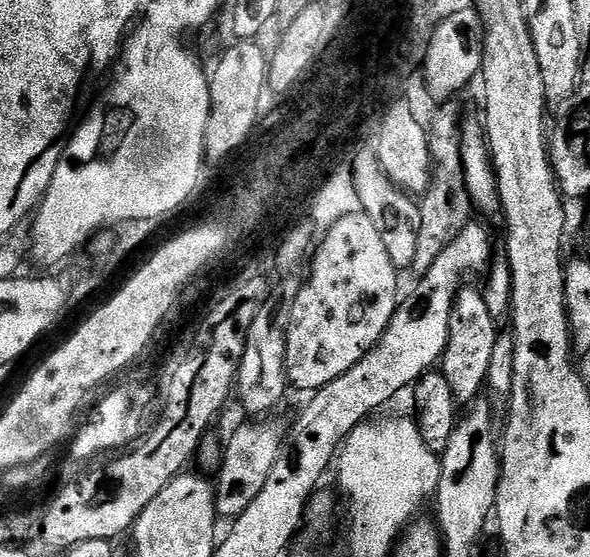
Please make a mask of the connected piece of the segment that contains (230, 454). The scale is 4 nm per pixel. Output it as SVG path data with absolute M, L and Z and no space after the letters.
M246 420L243 426L234 430L230 439L225 439L222 451L222 464L217 471L216 493L214 505L219 519L233 520L256 500L256 495L264 489L268 481L268 472L272 472L272 464L276 464L276 456L280 456L280 448L288 433L287 427L274 420Z

